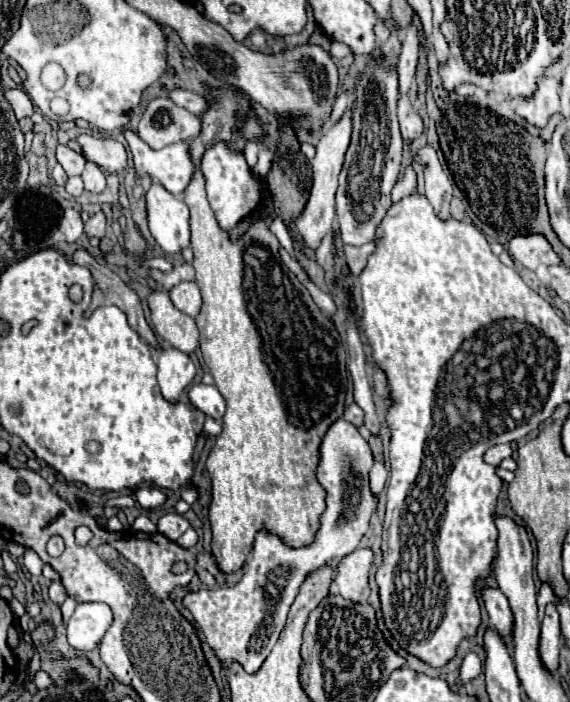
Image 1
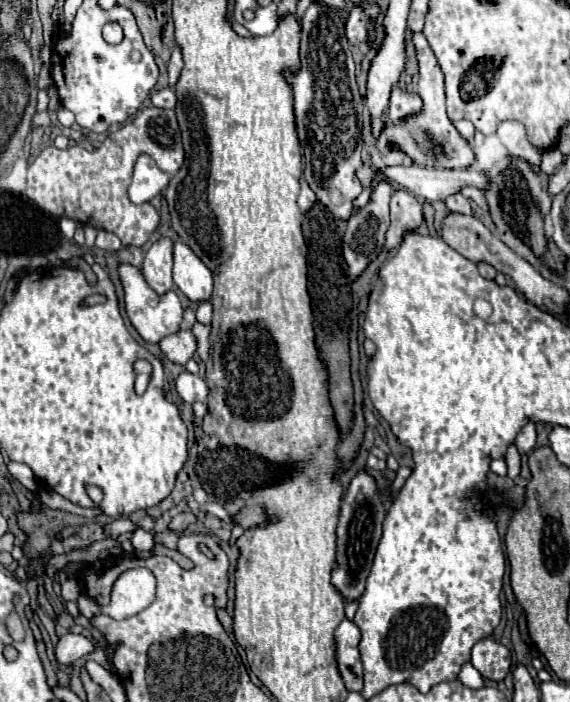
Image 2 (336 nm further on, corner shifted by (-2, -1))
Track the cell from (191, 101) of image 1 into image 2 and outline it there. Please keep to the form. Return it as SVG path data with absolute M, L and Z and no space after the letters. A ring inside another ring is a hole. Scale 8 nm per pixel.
M160 89L152 93L152 105L162 109L174 109L176 107L176 93L172 89Z

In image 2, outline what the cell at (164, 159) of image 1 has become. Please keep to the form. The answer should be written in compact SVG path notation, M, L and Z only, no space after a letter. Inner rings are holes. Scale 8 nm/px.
M140 155L134 165L134 179L128 189L128 197L132 203L144 203L152 201L156 195L160 195L170 181L170 175L158 169L152 157Z

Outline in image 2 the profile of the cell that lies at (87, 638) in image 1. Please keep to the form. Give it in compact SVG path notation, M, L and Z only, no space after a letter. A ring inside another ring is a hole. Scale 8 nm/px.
M66 633L60 637L56 645L56 661L60 665L72 665L74 661L78 661L82 655L90 651L92 651L92 643L84 635Z

